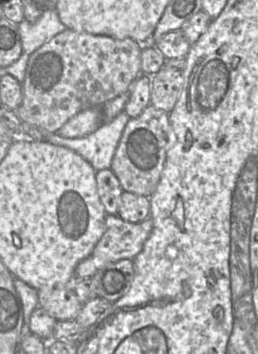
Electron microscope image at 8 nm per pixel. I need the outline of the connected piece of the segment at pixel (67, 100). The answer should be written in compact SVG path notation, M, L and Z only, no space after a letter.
M66 29L31 54L23 82L23 100L17 109L22 122L41 129L44 133L56 133L77 113L100 107L123 92L129 92L141 73L142 44L131 38L115 39L104 35L76 32Z

